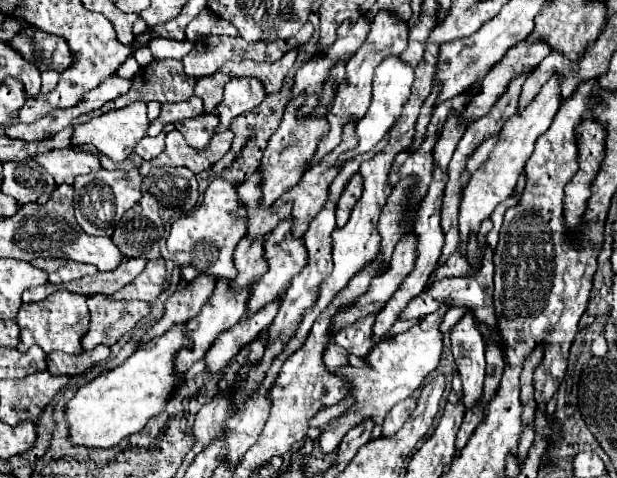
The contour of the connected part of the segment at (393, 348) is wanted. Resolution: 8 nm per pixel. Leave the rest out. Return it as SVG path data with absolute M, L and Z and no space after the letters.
M440 307L438 311L426 315L420 319L420 323L392 339L386 339L382 343L378 343L374 347L374 351L366 357L366 361L370 363L368 369L356 369L356 367L342 367L338 369L336 373L346 379L346 381L352 381L354 379L354 385L350 387L350 391L354 391L354 397L356 397L356 405L350 407L344 415L340 415L338 419L330 421L322 433L320 433L320 449L324 453L330 453L334 451L340 443L342 443L342 437L358 423L362 423L364 419L372 419L376 425L382 425L386 413L402 399L414 395L414 391L422 385L424 377L428 373L432 373L438 363L440 363L440 357L442 357L442 341L444 341L444 335L440 331L440 323L442 323L442 317L444 313L448 311L450 307Z

